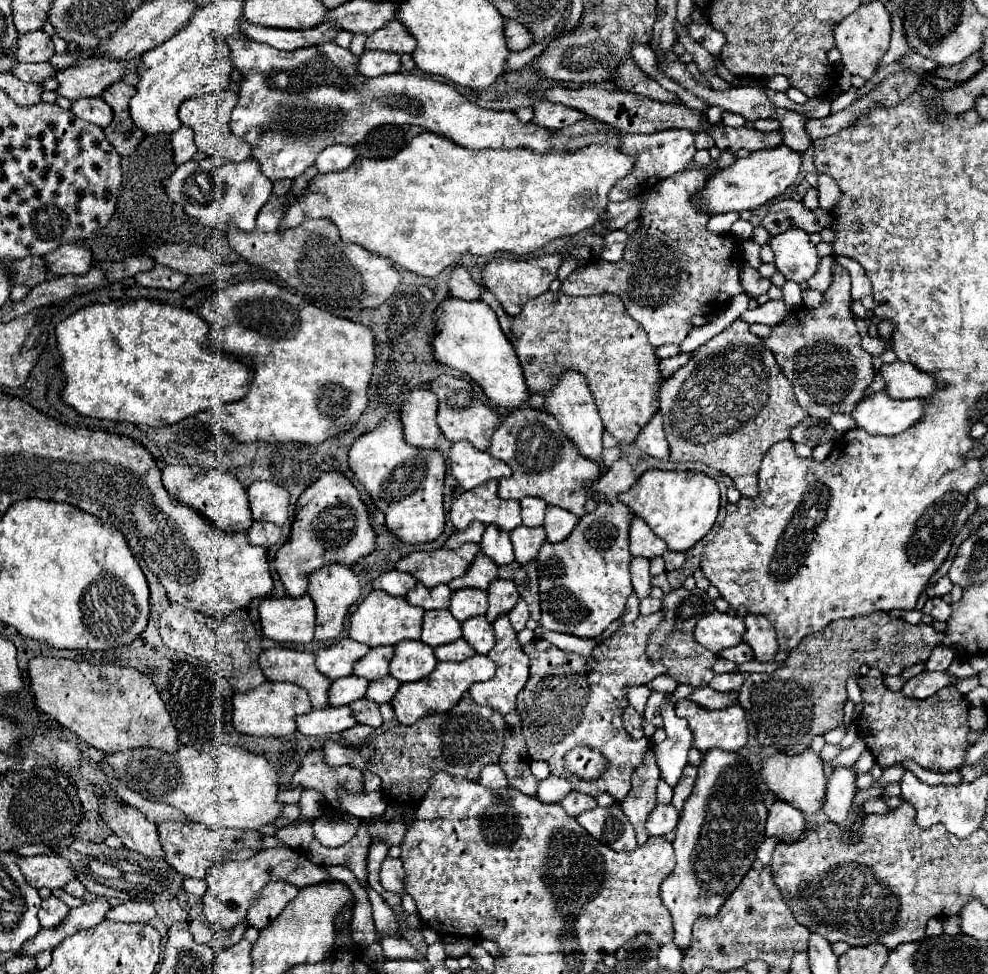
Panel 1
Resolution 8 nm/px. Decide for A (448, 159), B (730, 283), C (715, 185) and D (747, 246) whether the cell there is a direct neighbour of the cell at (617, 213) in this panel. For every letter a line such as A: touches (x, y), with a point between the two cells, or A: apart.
A: touches (604, 210)
B: touches (641, 207)
C: apart
D: apart

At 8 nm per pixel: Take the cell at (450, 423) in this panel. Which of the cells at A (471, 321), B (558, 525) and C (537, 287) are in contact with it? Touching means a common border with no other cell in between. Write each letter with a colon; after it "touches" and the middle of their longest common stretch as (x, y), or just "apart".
A: touches (461, 375)
B: apart
C: apart

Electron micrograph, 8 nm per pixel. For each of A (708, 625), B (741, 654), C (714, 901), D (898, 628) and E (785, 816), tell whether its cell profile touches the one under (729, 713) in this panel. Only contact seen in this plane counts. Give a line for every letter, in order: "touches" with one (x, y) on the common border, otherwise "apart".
A: apart
B: apart
C: touches (723, 750)
D: touches (740, 706)
E: apart

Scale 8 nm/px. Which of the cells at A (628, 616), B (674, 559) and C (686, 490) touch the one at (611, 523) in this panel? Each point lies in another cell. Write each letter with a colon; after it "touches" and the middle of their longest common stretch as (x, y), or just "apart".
A: touches (625, 604)
B: apart
C: touches (626, 505)

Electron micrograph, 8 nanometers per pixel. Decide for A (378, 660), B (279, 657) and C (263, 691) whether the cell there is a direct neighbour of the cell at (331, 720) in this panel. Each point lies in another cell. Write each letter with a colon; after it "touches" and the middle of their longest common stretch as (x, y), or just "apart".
A: apart
B: touches (320, 709)
C: touches (299, 715)

